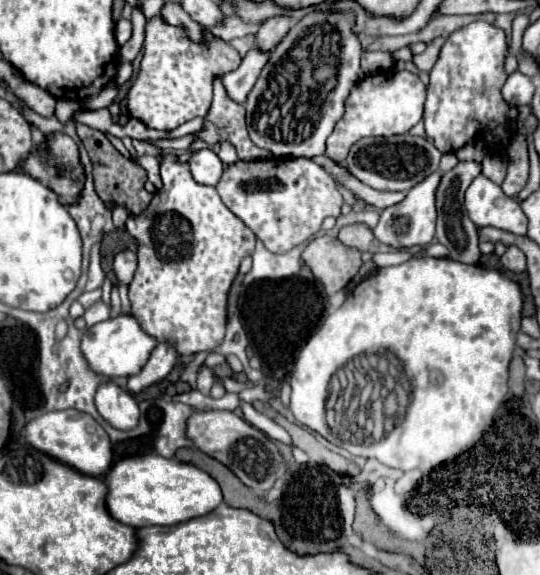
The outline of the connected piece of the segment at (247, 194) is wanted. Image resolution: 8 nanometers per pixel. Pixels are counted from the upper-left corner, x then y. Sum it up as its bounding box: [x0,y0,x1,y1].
[216,158,342,254]

